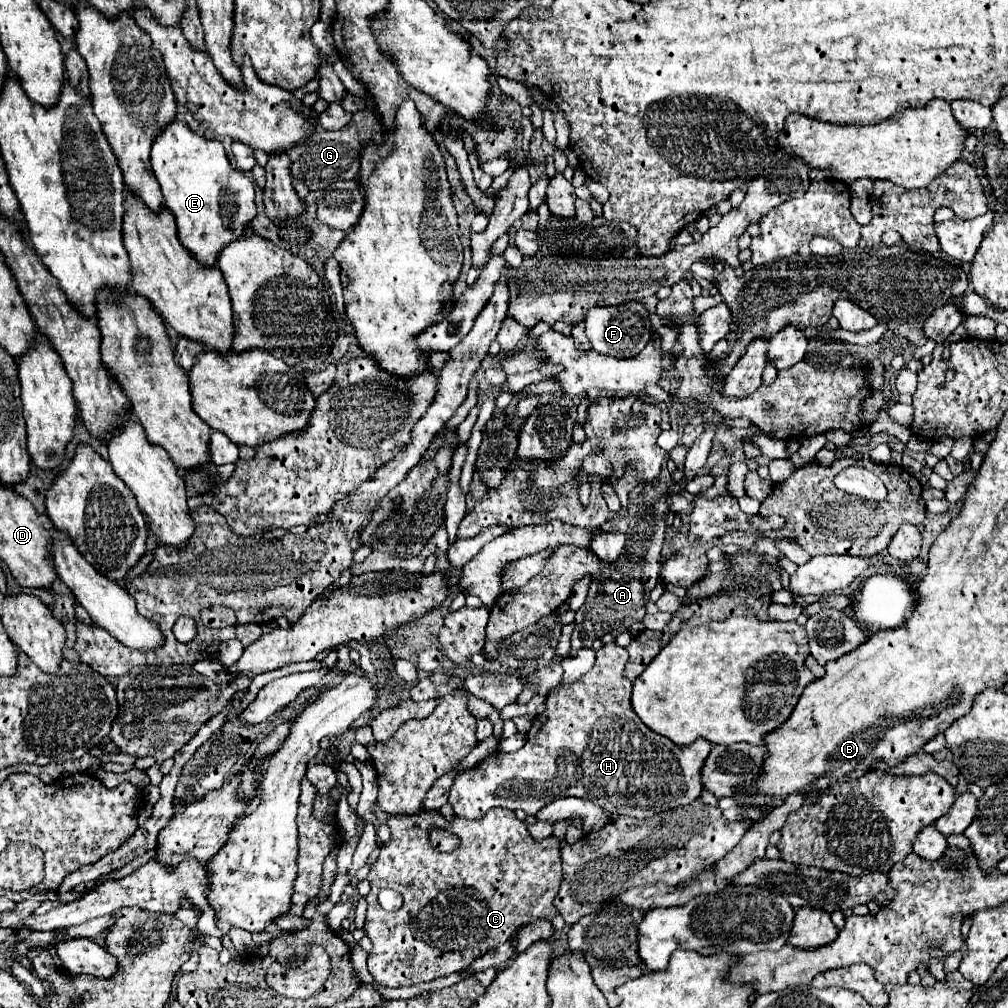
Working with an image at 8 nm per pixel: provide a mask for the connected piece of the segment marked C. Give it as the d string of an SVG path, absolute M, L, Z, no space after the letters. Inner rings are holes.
M490 809L482 819L464 819L464 817L458 817L454 815L452 821L448 821L440 811L422 811L414 813L414 815L392 815L388 819L388 827L392 831L392 841L388 845L380 845L380 855L378 859L372 863L372 869L370 869L370 875L368 875L368 881L372 885L372 891L368 893L366 901L368 901L368 915L366 915L366 923L364 923L364 931L366 935L372 939L372 951L368 955L368 971L372 973L372 977L384 985L384 987L404 987L404 985L416 985L416 983L424 983L424 981L432 981L432 979L438 979L438 977L444 977L444 975L450 975L450 973L456 973L456 971L462 971L462 969L468 969L470 963L474 959L478 959L480 955L484 955L486 951L494 949L496 945L502 945L506 941L510 941L512 933L516 931L516 927L522 927L524 923L530 923L532 919L554 919L558 915L556 907L554 907L554 897L558 895L558 889L560 889L560 883L562 883L562 867L560 867L560 841L550 835L550 837L544 837L544 839L534 839L530 837L528 833L528 825L526 821L520 821L516 819L514 811L508 811L508 809ZM430 825L438 825L438 827L450 827L450 831L454 835L460 837L460 847L456 853L438 853L438 851L432 851L430 843L428 843L428 835L426 835L426 827ZM384 887L390 887L394 891L398 891L402 897L404 897L404 905L398 909L398 911L384 911L380 905L378 905L378 893L384 889Z

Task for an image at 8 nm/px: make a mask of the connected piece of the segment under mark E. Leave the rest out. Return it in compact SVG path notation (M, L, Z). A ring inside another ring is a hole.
M170 121L154 139L152 151L150 151L152 169L156 173L156 179L164 193L164 205L174 213L176 225L178 225L178 237L182 245L200 261L206 265L214 265L218 253L222 247L226 247L230 241L244 235L244 229L248 227L250 219L256 215L254 207L254 183L252 179L234 169L232 163L226 157L224 145L206 137L196 135L186 121Z

